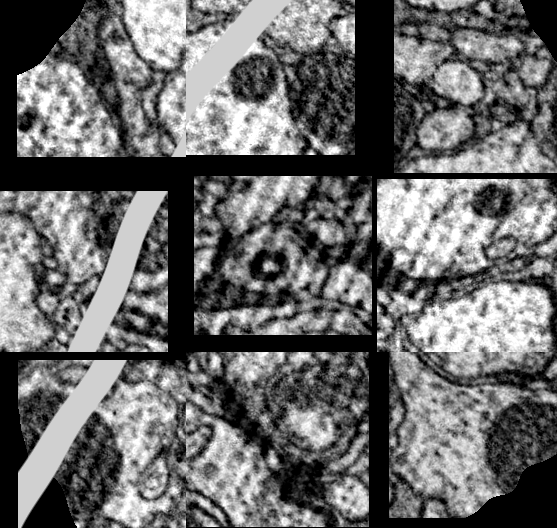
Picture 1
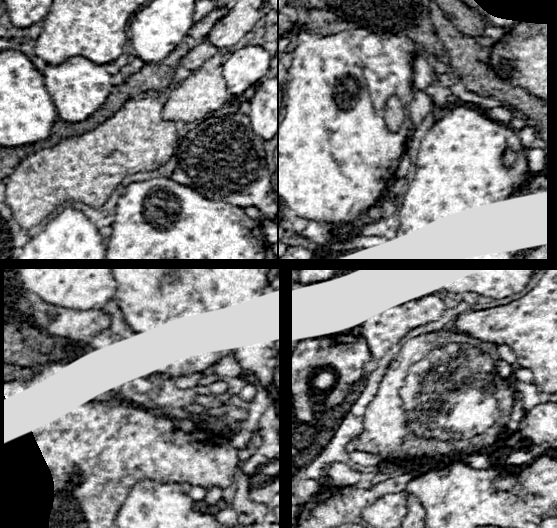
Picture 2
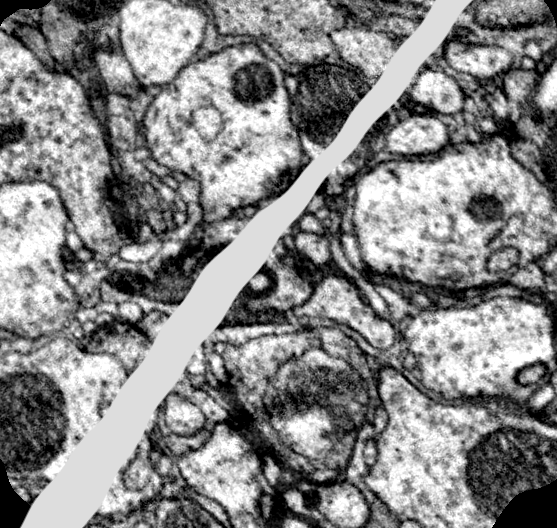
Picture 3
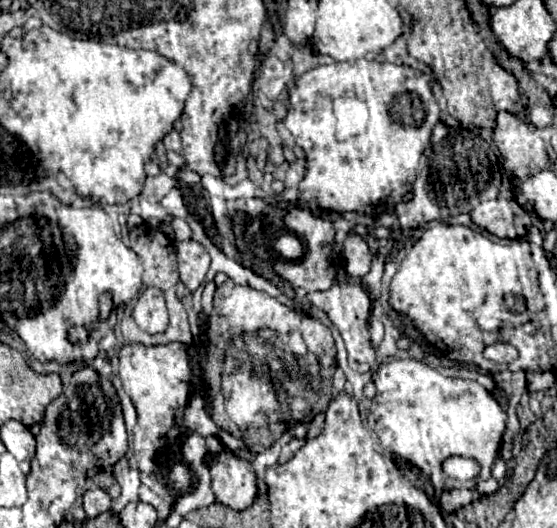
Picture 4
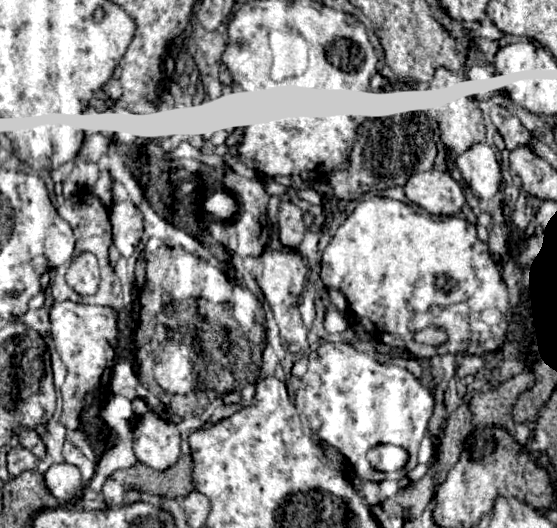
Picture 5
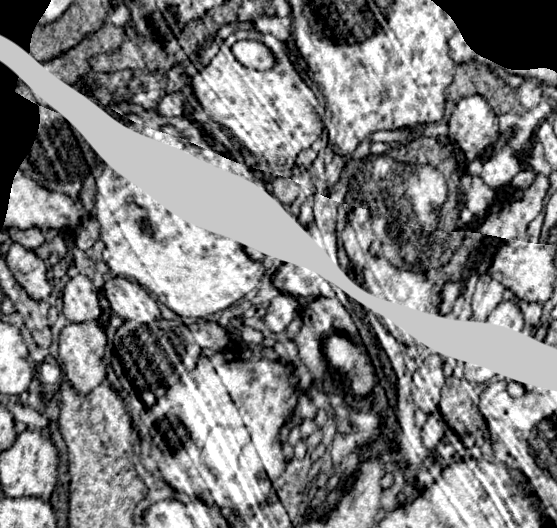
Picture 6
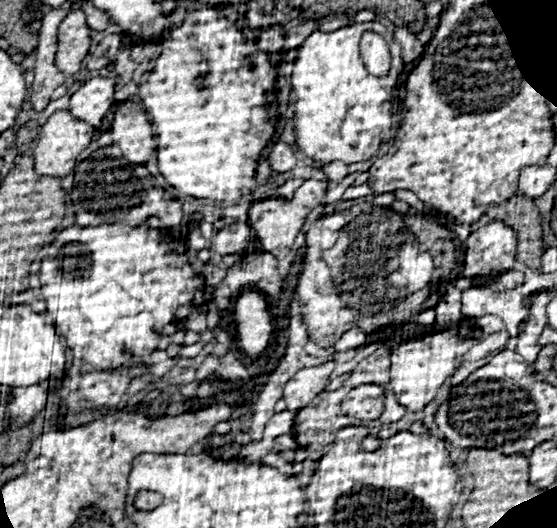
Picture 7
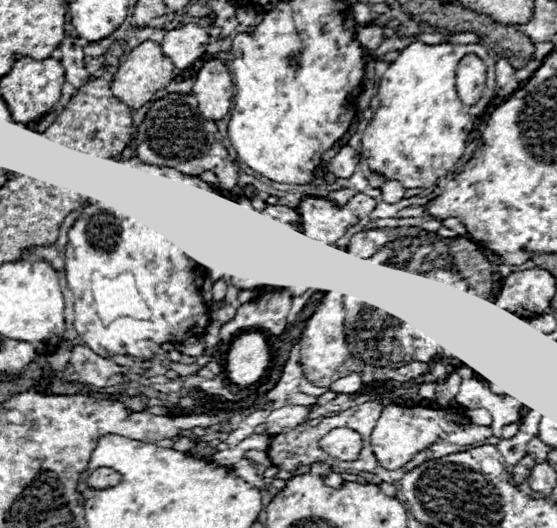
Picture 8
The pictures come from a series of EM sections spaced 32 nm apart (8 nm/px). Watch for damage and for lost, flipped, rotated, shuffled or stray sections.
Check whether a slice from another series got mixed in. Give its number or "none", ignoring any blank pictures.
none

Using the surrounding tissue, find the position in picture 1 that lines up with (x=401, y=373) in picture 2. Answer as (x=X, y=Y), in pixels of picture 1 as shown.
(x=318, y=325)

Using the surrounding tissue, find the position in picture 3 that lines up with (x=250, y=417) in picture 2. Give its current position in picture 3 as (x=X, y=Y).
(x=159, y=234)

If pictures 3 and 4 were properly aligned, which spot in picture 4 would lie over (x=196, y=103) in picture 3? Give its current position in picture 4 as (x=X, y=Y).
(x=351, y=95)

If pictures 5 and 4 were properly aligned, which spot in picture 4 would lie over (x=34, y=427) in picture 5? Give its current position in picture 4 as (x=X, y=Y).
(x=108, y=469)

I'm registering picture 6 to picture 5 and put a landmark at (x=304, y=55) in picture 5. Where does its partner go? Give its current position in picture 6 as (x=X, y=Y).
(x=208, y=444)

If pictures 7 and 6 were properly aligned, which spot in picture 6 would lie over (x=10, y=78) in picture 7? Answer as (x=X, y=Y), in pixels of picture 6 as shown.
(x=5, y=335)

